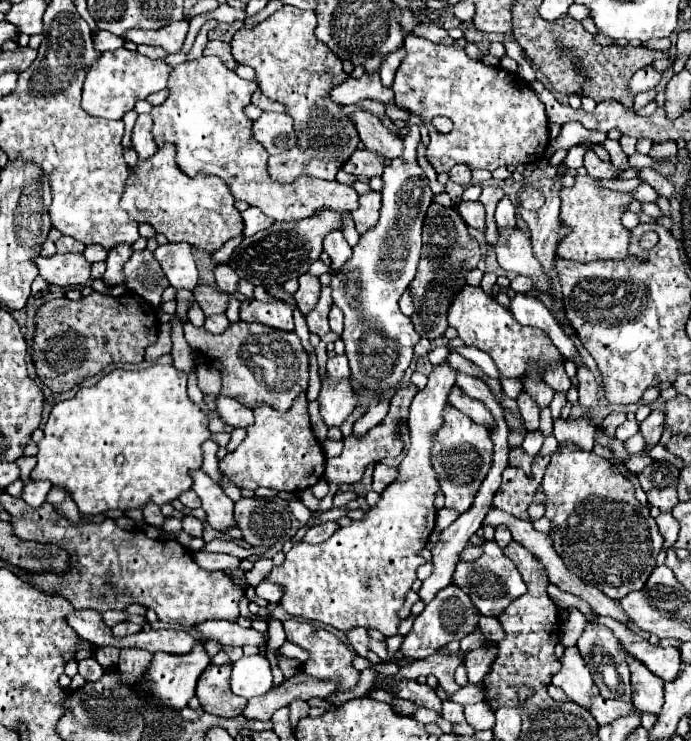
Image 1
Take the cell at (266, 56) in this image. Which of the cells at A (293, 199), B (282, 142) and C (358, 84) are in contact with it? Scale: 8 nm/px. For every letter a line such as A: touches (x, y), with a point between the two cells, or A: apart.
A: touches (296, 178)
B: touches (295, 134)
C: touches (334, 88)

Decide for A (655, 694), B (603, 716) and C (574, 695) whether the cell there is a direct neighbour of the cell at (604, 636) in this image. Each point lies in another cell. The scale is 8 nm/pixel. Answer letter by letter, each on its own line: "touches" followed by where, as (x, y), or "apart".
A: touches (629, 671)
B: touches (614, 698)
C: touches (589, 668)

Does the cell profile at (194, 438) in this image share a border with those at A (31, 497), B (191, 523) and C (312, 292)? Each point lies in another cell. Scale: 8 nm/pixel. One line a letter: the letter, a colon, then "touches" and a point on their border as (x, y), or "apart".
A: touches (42, 479)
B: apart
C: apart

